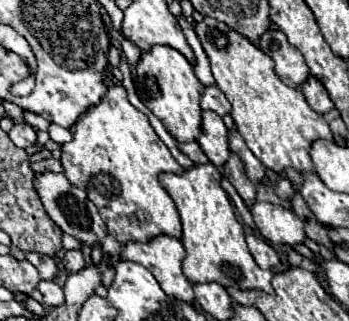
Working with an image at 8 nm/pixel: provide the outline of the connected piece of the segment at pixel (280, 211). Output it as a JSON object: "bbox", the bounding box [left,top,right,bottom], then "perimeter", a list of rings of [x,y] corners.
{"bbox":[250,202,306,246],"perimeter":[[[256,202],[250,212],[260,234],[272,244],[294,246],[306,242],[304,222],[292,210],[274,206],[270,202]]]}

